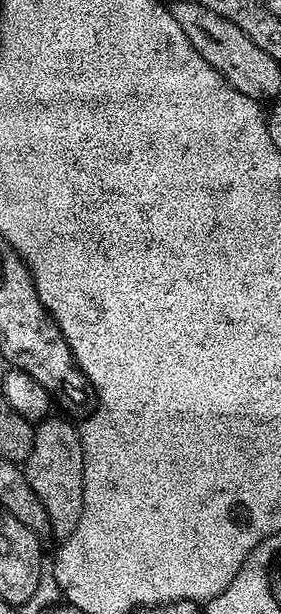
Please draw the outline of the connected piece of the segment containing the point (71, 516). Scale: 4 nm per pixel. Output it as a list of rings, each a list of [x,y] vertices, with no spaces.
[[[51,415],[35,425],[33,451],[27,456],[25,472],[29,487],[37,491],[37,499],[41,499],[49,515],[51,533],[66,539],[83,514],[83,448],[79,429],[71,426],[74,424],[70,420],[59,417]]]

